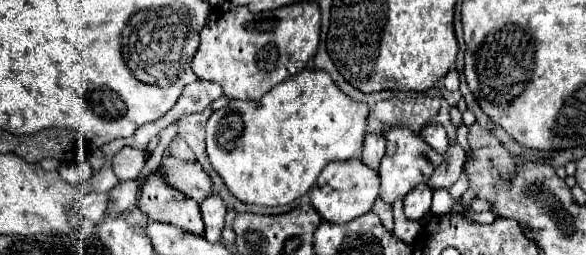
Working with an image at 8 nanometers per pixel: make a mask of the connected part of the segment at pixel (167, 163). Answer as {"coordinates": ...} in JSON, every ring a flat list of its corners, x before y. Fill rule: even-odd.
{"coordinates":[[163,156,161,166,157,170,165,184,173,186,175,190,183,192,187,198,201,202,203,198,211,196,211,180,203,172,201,164,195,160,179,160,173,156]]}

